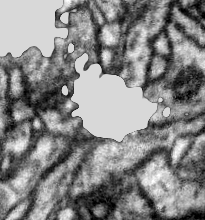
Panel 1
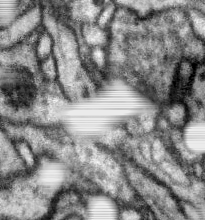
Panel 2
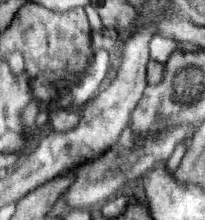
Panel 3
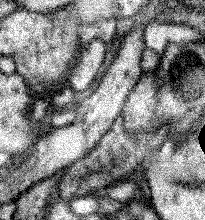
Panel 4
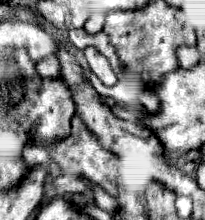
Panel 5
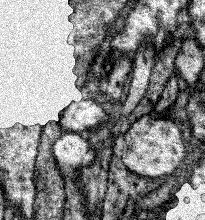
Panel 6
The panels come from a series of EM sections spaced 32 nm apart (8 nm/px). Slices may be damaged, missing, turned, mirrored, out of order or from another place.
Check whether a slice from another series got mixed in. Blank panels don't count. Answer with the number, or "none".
6

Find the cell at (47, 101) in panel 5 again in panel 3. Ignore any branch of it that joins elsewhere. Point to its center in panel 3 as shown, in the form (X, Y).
(185, 95)

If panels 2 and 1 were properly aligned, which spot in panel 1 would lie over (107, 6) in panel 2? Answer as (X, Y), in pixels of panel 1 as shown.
(95, 7)

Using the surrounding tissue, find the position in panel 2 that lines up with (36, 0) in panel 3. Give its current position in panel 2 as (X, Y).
(168, 5)

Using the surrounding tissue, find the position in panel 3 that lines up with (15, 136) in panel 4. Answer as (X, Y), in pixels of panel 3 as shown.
(15, 140)

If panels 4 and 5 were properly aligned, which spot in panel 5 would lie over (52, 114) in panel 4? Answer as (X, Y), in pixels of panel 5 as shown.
(137, 108)

